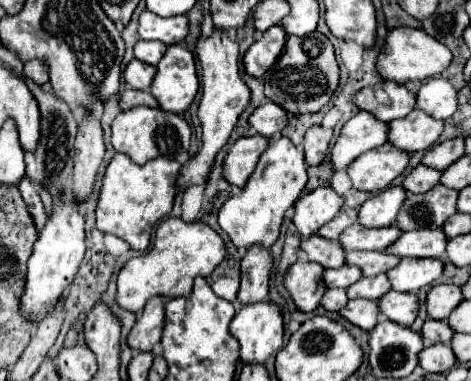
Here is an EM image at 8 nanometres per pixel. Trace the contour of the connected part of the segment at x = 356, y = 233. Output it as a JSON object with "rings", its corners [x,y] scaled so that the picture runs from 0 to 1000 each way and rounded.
{"rings":[[[762,588],[741,593],[720,619],[720,640],[732,661],[741,656],[817,656],[834,630],[843,630],[851,609],[843,598],[762,598]]]}

